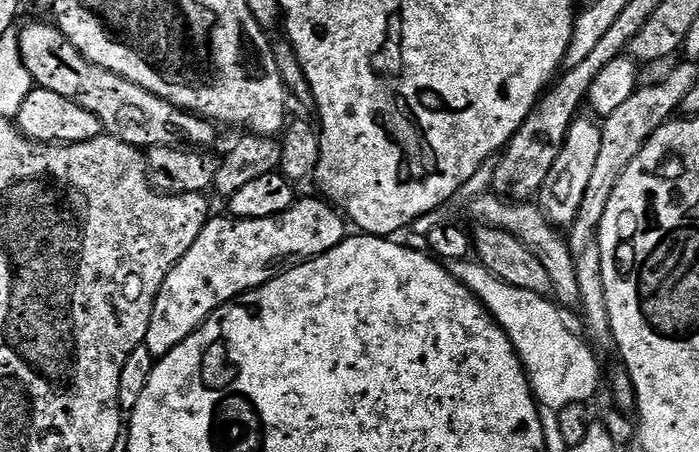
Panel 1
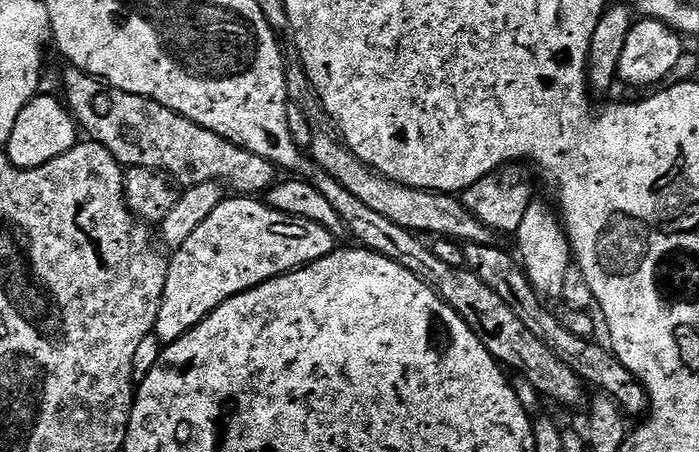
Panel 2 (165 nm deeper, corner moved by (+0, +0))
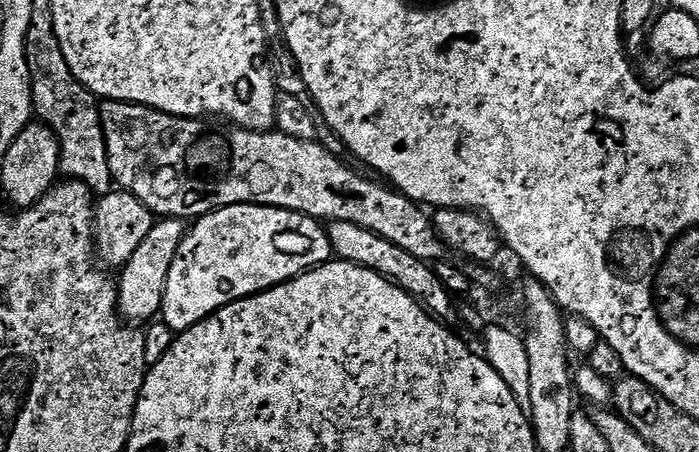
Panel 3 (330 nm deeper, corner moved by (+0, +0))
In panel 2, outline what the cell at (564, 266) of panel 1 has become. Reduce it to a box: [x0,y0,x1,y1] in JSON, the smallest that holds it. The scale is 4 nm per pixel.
[282,55,494,244]

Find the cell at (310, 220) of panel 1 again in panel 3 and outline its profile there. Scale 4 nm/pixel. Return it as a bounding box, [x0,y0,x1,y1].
[162,204,334,334]

